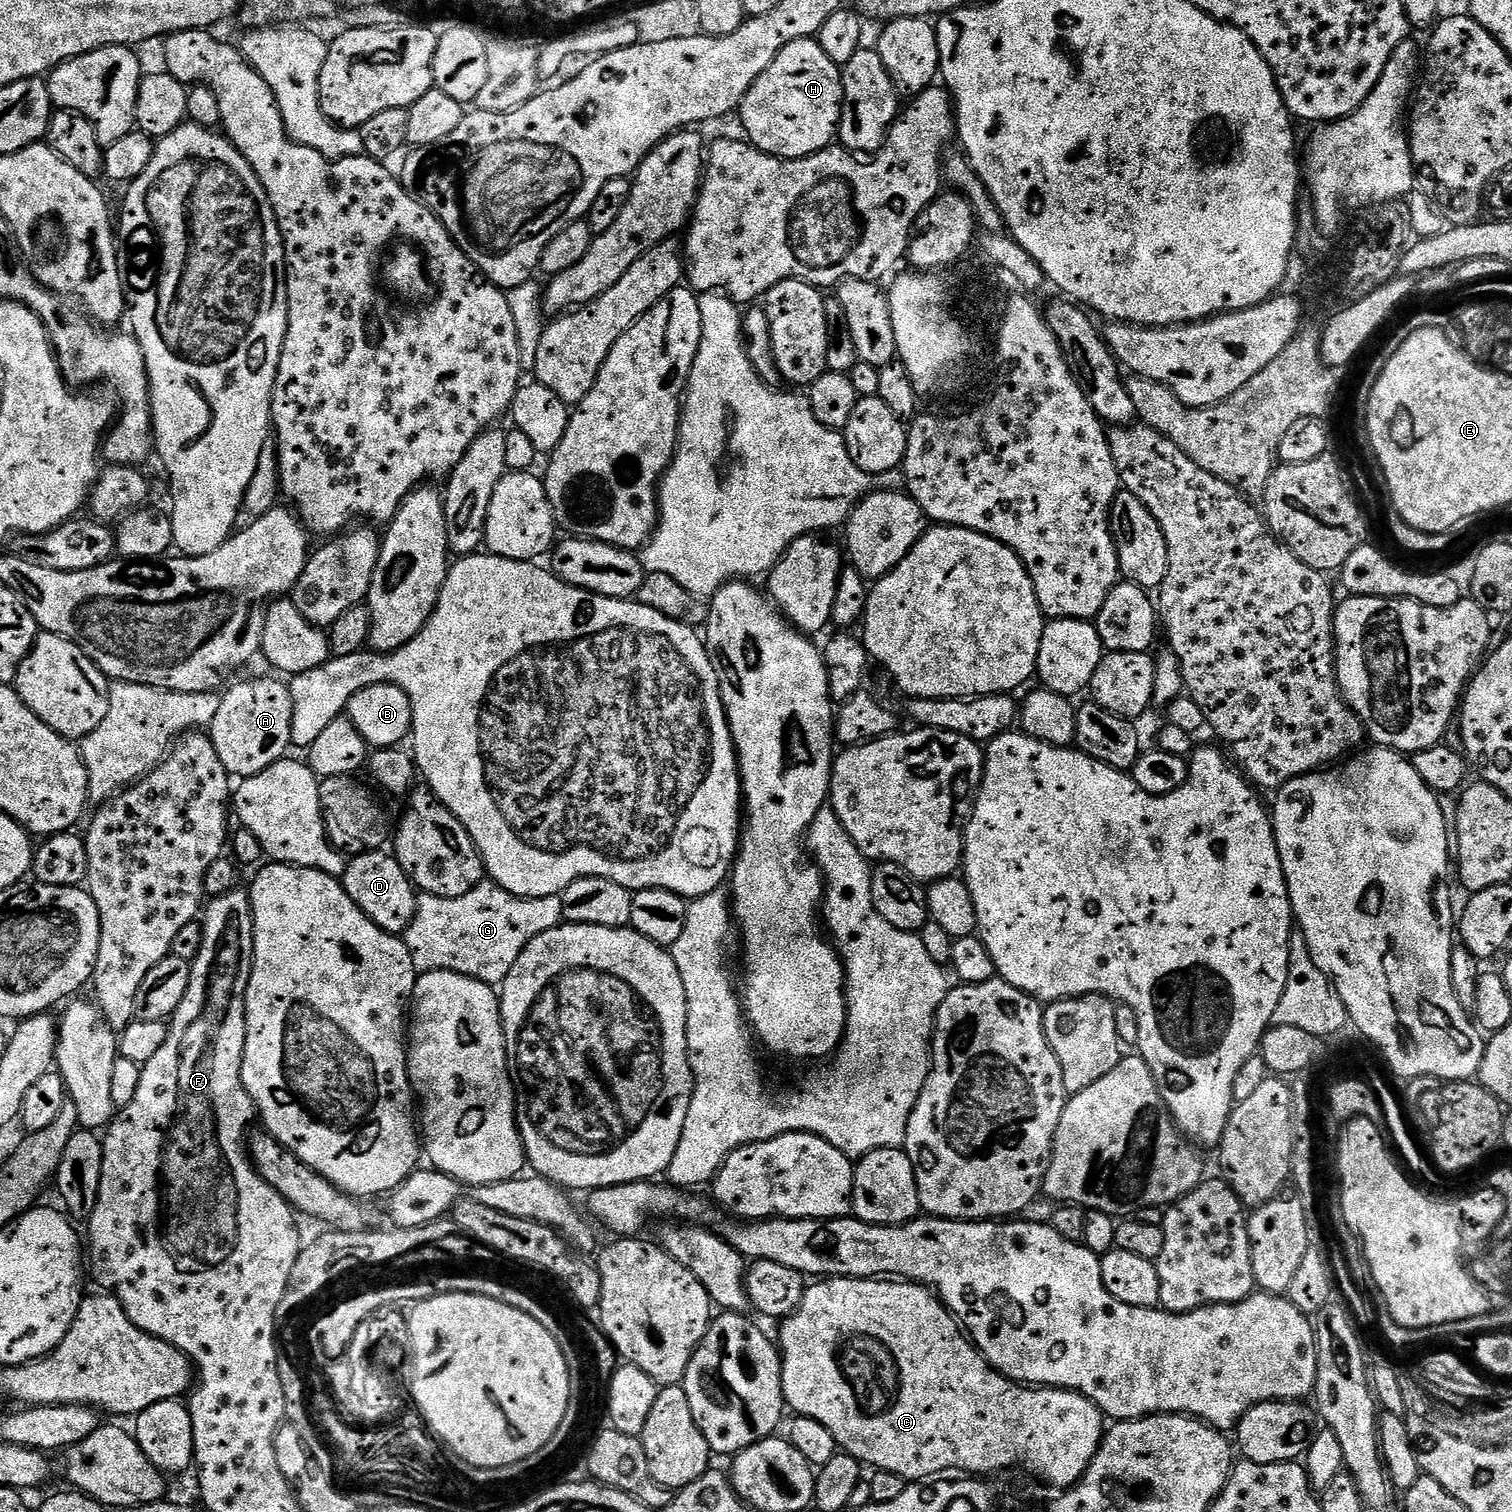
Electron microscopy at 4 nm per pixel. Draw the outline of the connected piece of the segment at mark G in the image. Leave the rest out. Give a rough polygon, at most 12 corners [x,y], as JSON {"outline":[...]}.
{"outline":[[485,882],[421,895],[402,939],[417,973],[499,986],[563,920],[560,896]]}

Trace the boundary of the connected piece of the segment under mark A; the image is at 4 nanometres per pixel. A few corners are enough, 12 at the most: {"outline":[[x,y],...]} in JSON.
{"outline":[[244,680],[210,725],[229,777],[292,748],[285,681]]}

